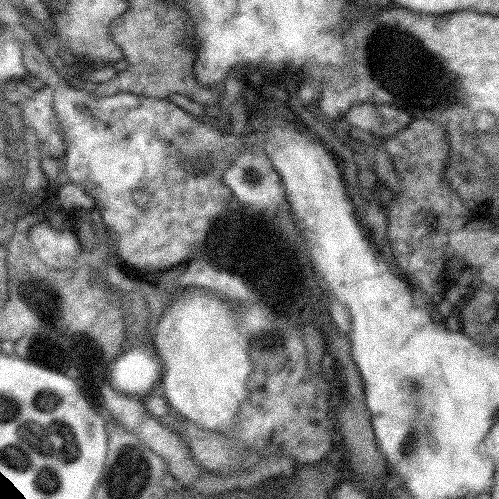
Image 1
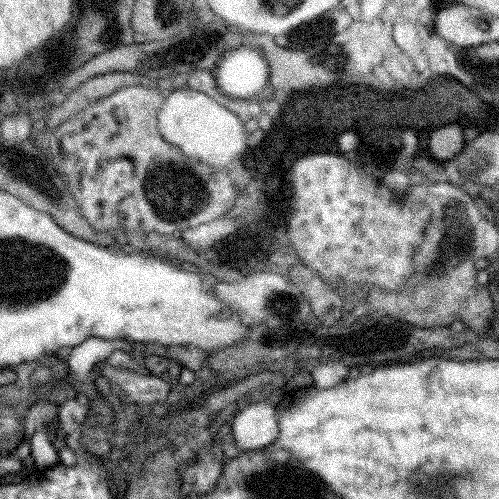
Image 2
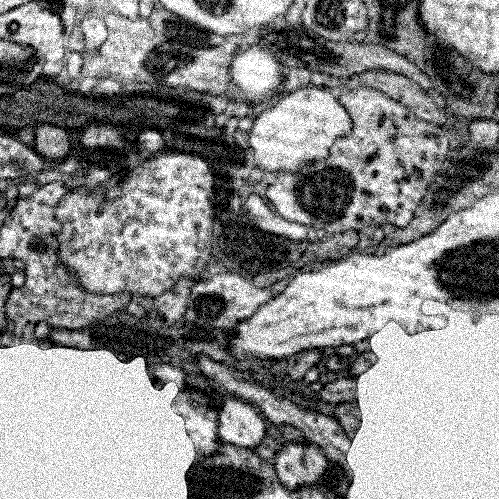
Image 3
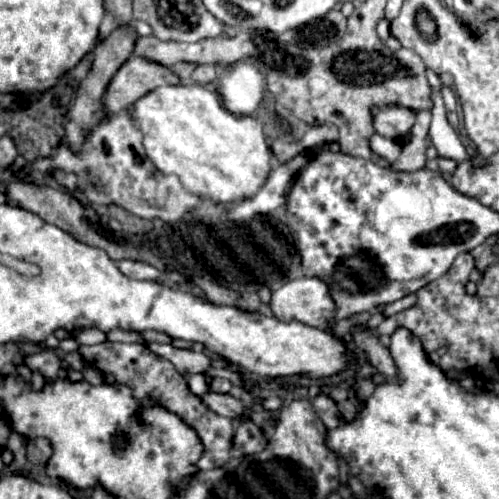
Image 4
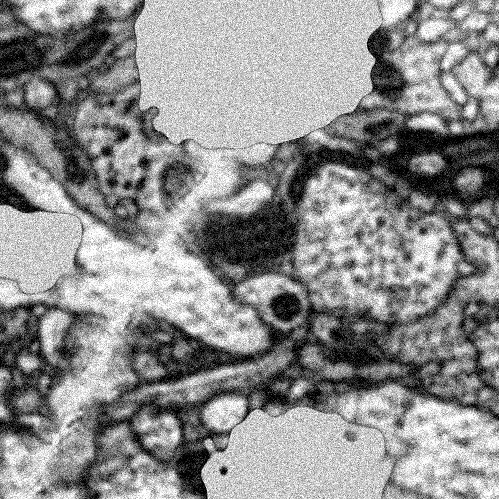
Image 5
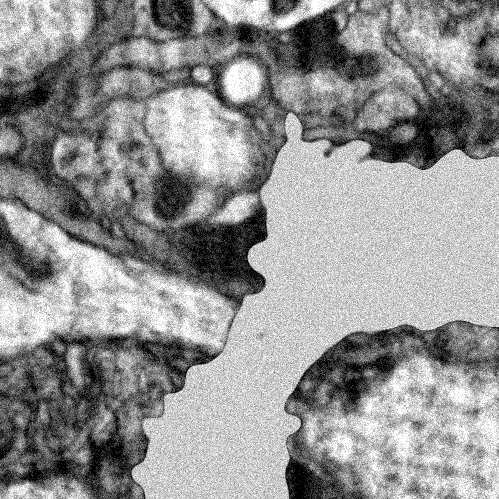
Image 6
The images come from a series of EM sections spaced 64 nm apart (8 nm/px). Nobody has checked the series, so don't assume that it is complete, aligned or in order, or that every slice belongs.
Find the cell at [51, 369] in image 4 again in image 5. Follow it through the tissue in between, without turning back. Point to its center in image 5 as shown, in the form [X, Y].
[27, 363]

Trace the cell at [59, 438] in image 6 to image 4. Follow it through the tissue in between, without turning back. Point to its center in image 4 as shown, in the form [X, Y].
[39, 450]

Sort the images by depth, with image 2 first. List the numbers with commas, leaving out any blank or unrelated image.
2, 3, 5, 6, 1, 4

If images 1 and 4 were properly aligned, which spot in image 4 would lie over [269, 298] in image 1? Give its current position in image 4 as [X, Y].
[201, 230]

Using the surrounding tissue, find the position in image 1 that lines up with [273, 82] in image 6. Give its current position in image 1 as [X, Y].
[113, 350]

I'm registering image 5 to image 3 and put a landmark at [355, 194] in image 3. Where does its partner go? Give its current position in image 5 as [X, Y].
[155, 180]

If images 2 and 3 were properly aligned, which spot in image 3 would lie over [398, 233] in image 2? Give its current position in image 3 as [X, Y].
[100, 233]

